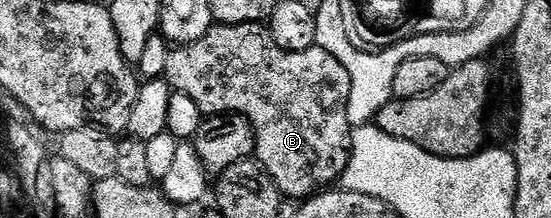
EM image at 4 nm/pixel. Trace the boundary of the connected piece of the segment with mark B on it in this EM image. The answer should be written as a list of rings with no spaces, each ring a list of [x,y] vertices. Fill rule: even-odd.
[[[219,23],[204,33],[200,41],[170,50],[164,78],[174,91],[188,93],[200,105],[203,116],[243,115],[246,118],[243,120],[254,130],[256,159],[270,174],[269,182],[276,184],[287,200],[305,200],[337,184],[345,173],[353,149],[352,128],[346,112],[352,81],[348,69],[332,53],[316,45],[303,51],[281,51],[271,44],[262,23]]]

